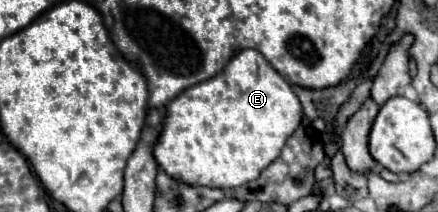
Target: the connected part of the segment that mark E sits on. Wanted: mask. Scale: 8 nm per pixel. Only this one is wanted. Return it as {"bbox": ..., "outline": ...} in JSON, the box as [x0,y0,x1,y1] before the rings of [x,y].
{"bbox":[154,50,304,190],"outline":[[[242,50],[226,64],[224,72],[206,82],[190,86],[166,108],[168,116],[164,120],[160,140],[154,148],[154,156],[160,168],[168,176],[174,176],[184,184],[220,190],[232,190],[250,180],[256,180],[260,172],[280,156],[286,140],[296,132],[304,118],[302,104],[294,94],[292,86],[256,50]]]}

